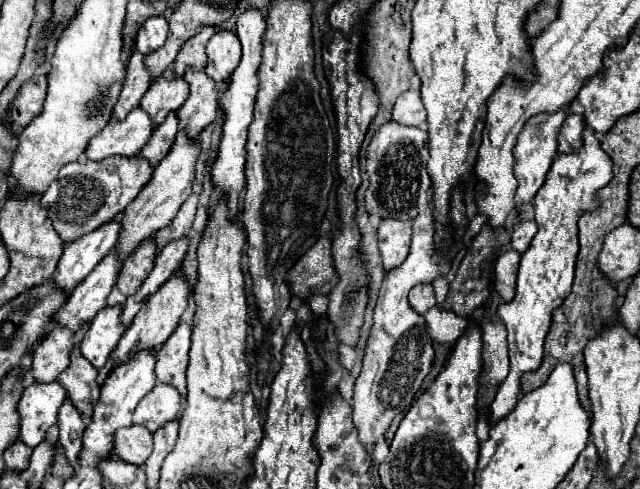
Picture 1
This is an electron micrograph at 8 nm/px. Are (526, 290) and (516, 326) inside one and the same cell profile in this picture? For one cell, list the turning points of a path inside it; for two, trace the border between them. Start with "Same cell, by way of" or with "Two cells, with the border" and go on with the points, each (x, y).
Same cell, by way of (526, 309)

